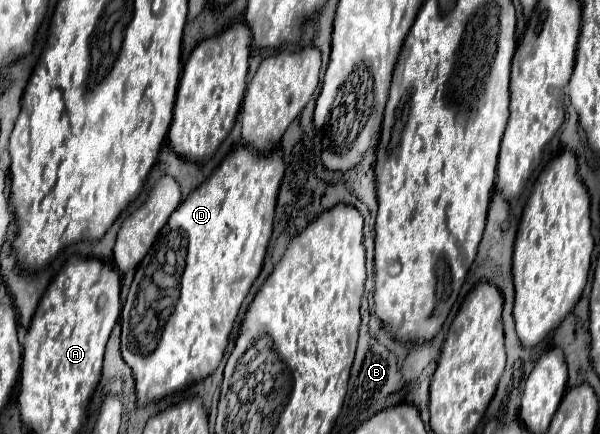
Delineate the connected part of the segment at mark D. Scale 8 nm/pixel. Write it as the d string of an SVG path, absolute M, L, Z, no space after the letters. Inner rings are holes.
M239 147L211 173L211 177L201 183L169 217L163 235L155 241L153 249L145 255L135 273L135 293L149 295L149 315L143 319L141 337L135 341L135 315L121 313L121 355L131 367L137 389L137 405L143 407L149 401L163 399L187 385L193 385L209 377L229 343L229 333L233 329L237 311L249 293L253 281L257 279L267 243L271 237L275 203L279 185L283 179L283 159L279 151L271 155L259 155L249 147ZM181 237L187 237L187 255L181 247Z

